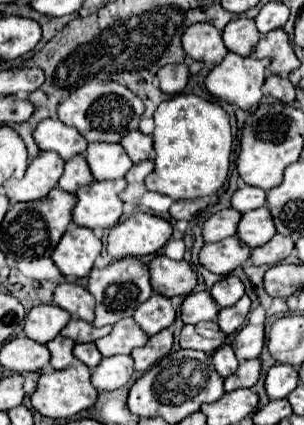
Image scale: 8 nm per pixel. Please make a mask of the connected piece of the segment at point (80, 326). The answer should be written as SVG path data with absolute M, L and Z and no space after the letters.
M71 319L71 321L61 329L61 335L73 339L75 343L91 343L91 341L97 341L99 337L107 335L109 331L111 331L109 325L97 329L97 327L93 327L91 323L85 323L85 321L81 321L81 319Z

